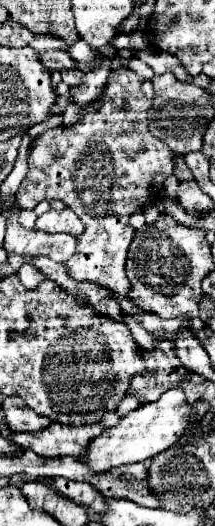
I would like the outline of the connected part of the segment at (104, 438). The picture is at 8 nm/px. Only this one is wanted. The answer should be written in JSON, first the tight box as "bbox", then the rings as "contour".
{"bbox":[82,388,192,474],"contour":[[[172,388],[170,392],[164,392],[160,400],[152,404],[144,404],[144,408],[140,406],[138,410],[124,416],[114,428],[104,430],[100,436],[96,436],[92,444],[88,444],[88,450],[82,456],[82,462],[94,474],[104,474],[112,468],[132,464],[132,462],[146,462],[152,456],[172,448],[172,444],[178,442],[184,428],[190,424],[188,420],[190,410],[192,408],[184,400],[184,392],[180,392],[180,388]]]}

